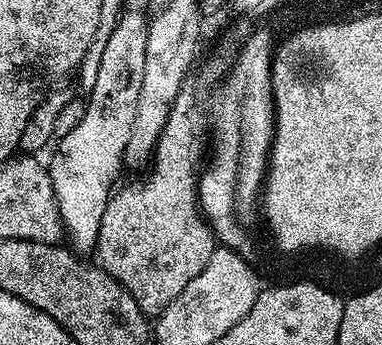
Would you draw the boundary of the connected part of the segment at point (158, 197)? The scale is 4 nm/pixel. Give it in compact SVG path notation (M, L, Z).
M184 88L180 96L176 96L176 104L168 116L168 124L164 124L164 132L160 132L160 140L154 149L153 159L145 171L146 178L139 182L130 182L127 186L119 185L111 193L108 204L104 208L104 220L100 220L100 232L96 243L97 261L103 270L109 272L119 284L140 304L140 308L147 316L163 314L204 272L204 264L214 254L216 239L214 231L202 214L202 208L198 205L198 179L194 174L194 165L198 162L198 138L194 135L194 100L191 91Z

